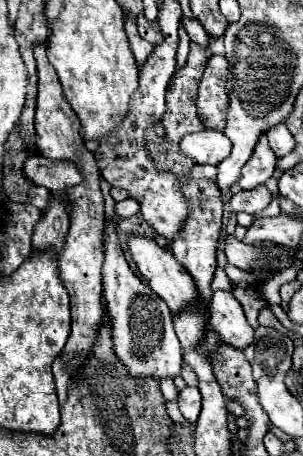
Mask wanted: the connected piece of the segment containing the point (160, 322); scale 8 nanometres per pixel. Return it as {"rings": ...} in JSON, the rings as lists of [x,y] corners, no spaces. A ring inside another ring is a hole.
{"rings":[[[114,215],[104,225],[104,301],[112,317],[114,345],[120,361],[126,365],[128,373],[142,383],[142,377],[176,377],[182,365],[182,347],[172,327],[172,313],[168,305],[140,279],[132,273],[120,241],[116,237],[116,227],[122,217]]]}

